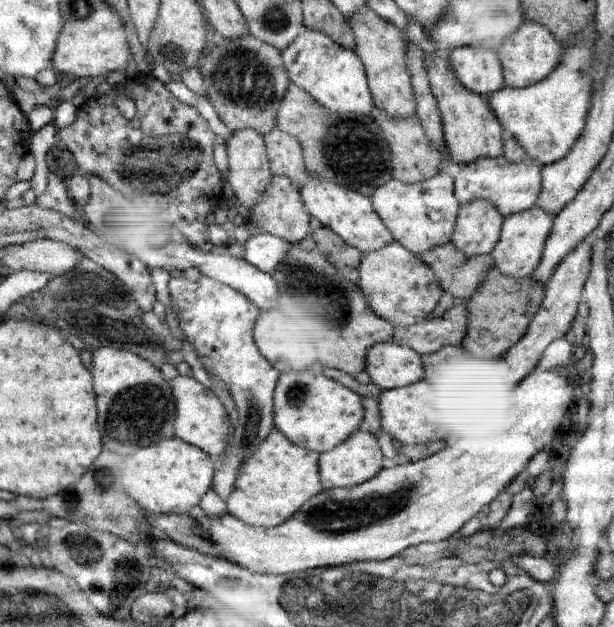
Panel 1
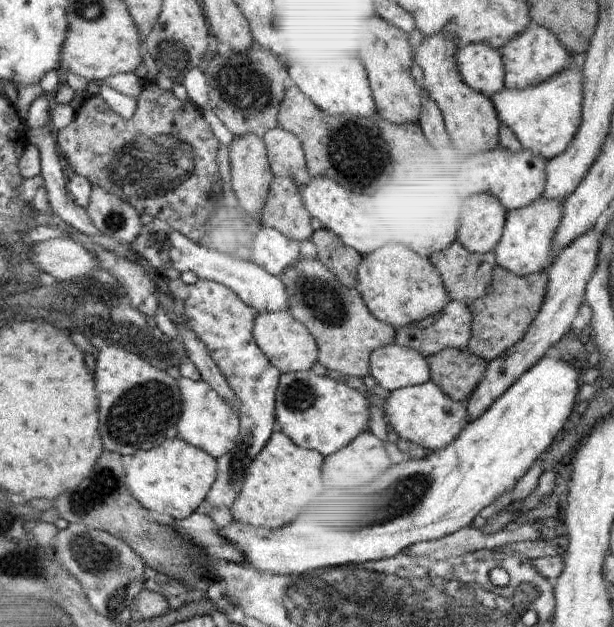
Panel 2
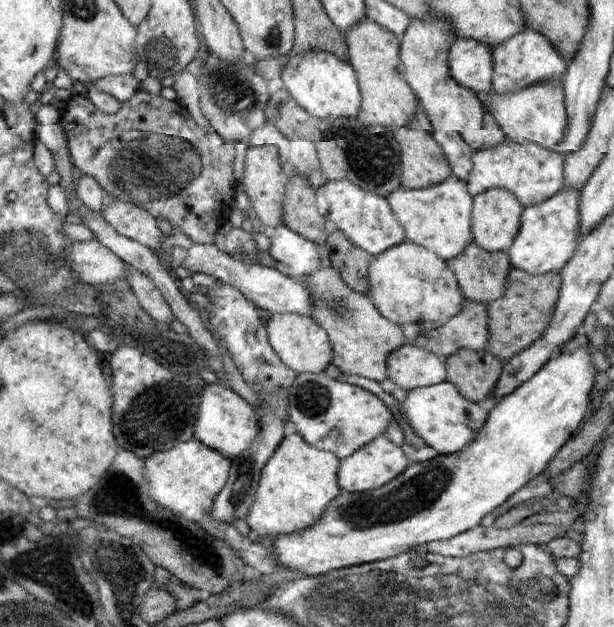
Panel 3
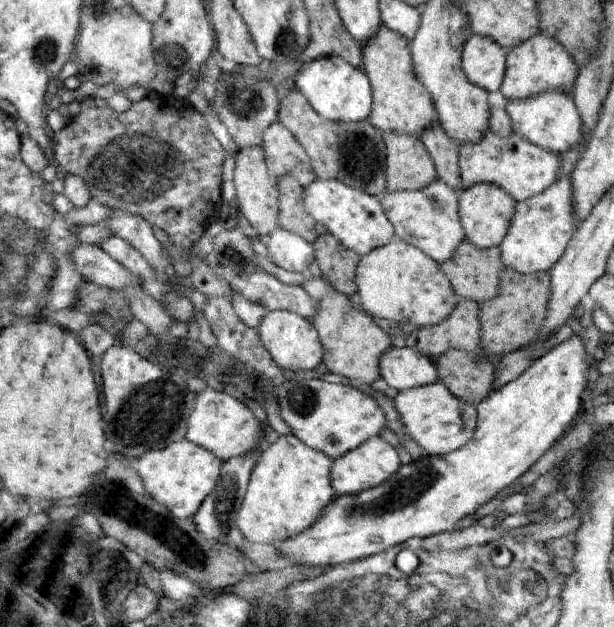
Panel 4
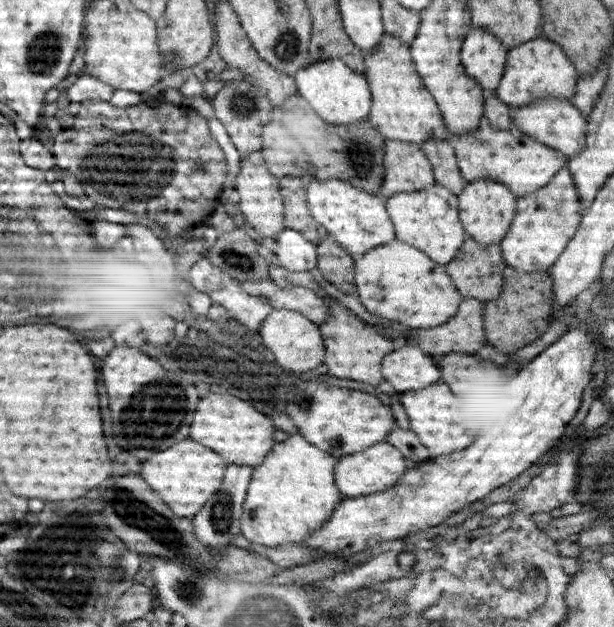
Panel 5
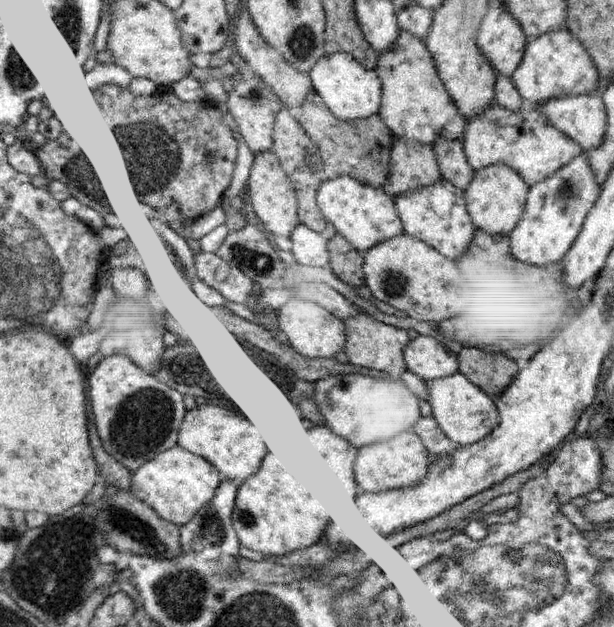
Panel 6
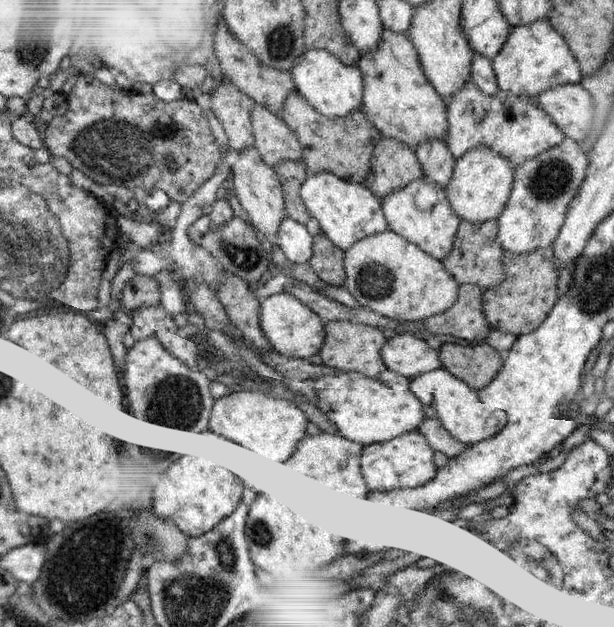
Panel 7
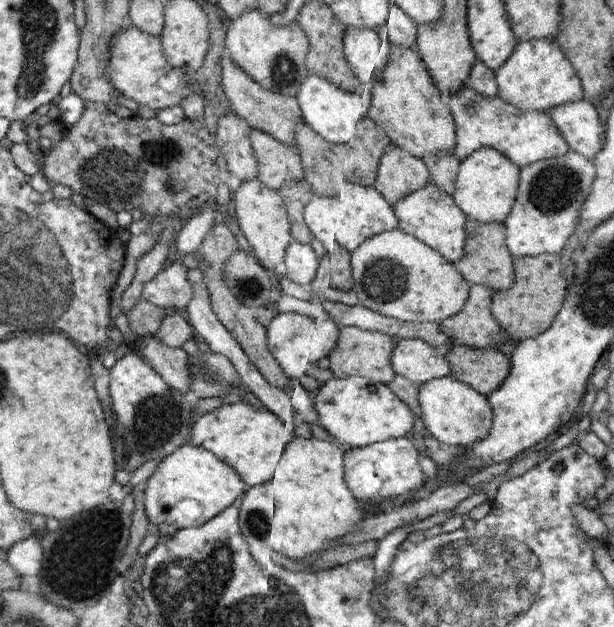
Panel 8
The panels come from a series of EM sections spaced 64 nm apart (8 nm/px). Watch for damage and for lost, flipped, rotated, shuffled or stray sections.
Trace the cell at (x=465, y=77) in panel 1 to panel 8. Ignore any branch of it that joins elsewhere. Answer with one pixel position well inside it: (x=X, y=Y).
(x=489, y=28)

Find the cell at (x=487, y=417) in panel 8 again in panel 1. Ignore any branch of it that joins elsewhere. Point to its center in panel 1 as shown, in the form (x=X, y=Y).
(x=416, y=416)

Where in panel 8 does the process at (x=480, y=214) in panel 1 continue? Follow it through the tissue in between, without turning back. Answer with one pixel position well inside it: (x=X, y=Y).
(x=486, y=188)

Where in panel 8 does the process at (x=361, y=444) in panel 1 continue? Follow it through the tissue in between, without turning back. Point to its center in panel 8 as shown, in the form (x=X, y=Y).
(x=391, y=470)

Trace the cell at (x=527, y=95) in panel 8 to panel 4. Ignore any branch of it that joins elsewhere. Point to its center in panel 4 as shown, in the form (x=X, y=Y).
(x=541, y=64)

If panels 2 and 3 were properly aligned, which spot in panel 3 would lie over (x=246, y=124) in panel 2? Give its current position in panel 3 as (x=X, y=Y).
(x=234, y=123)

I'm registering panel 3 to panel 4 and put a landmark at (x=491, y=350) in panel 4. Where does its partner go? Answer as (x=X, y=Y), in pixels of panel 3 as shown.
(x=503, y=351)

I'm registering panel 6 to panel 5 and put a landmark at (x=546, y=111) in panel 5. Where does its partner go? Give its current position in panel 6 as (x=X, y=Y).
(x=563, y=100)

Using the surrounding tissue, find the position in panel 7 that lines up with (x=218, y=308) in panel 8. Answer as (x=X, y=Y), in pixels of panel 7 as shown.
(x=215, y=282)

